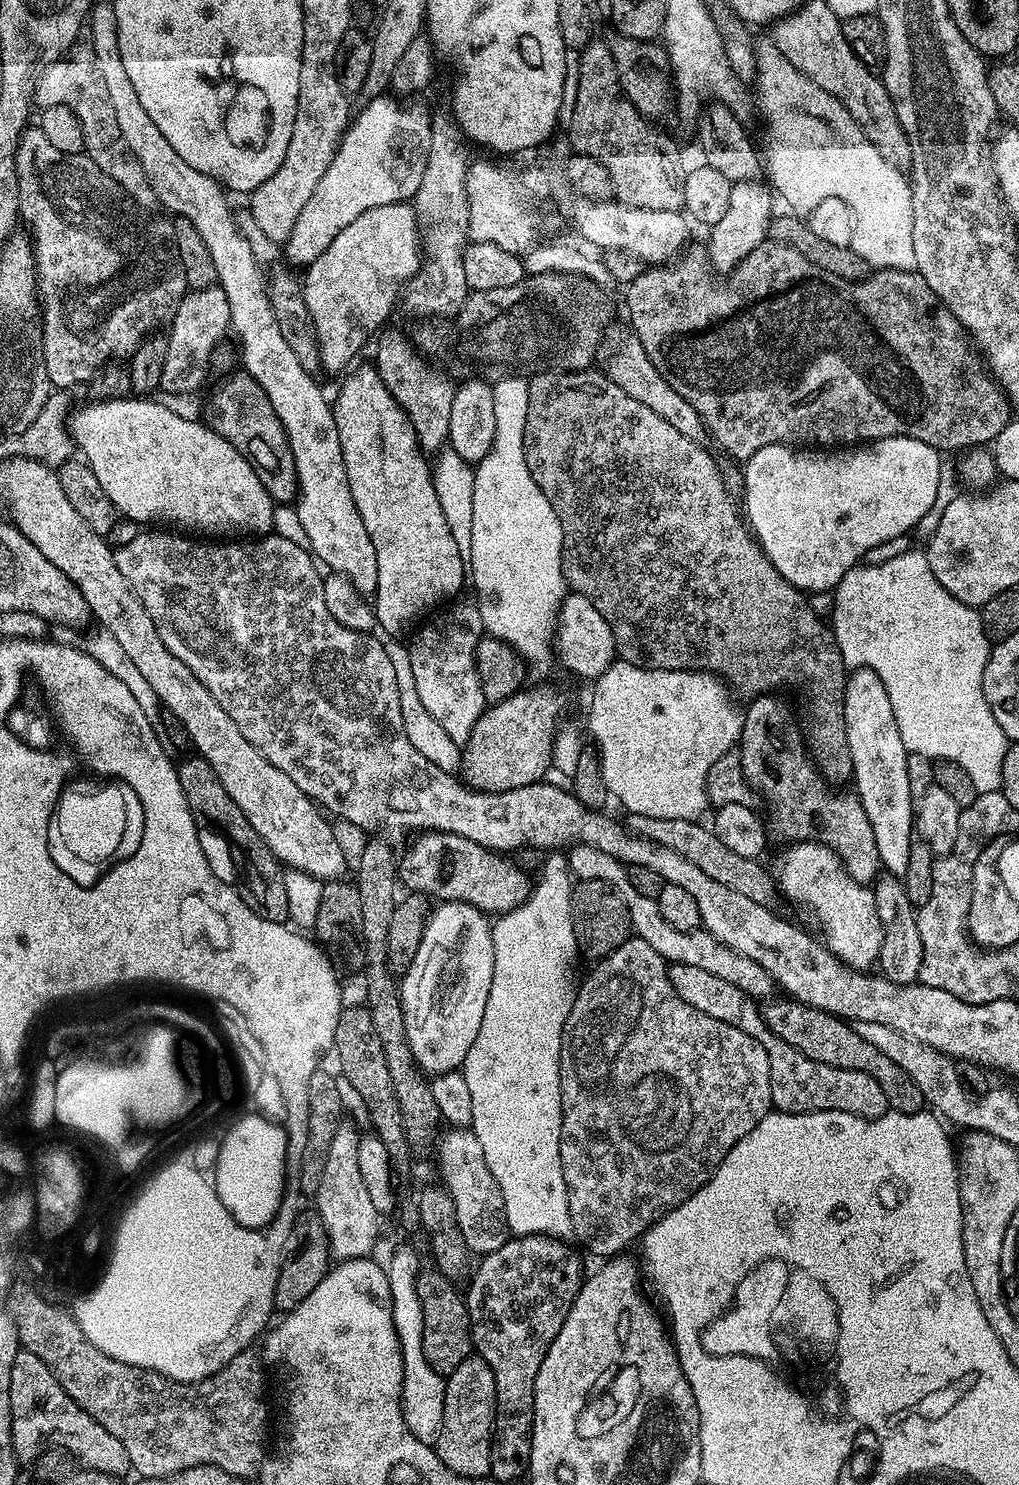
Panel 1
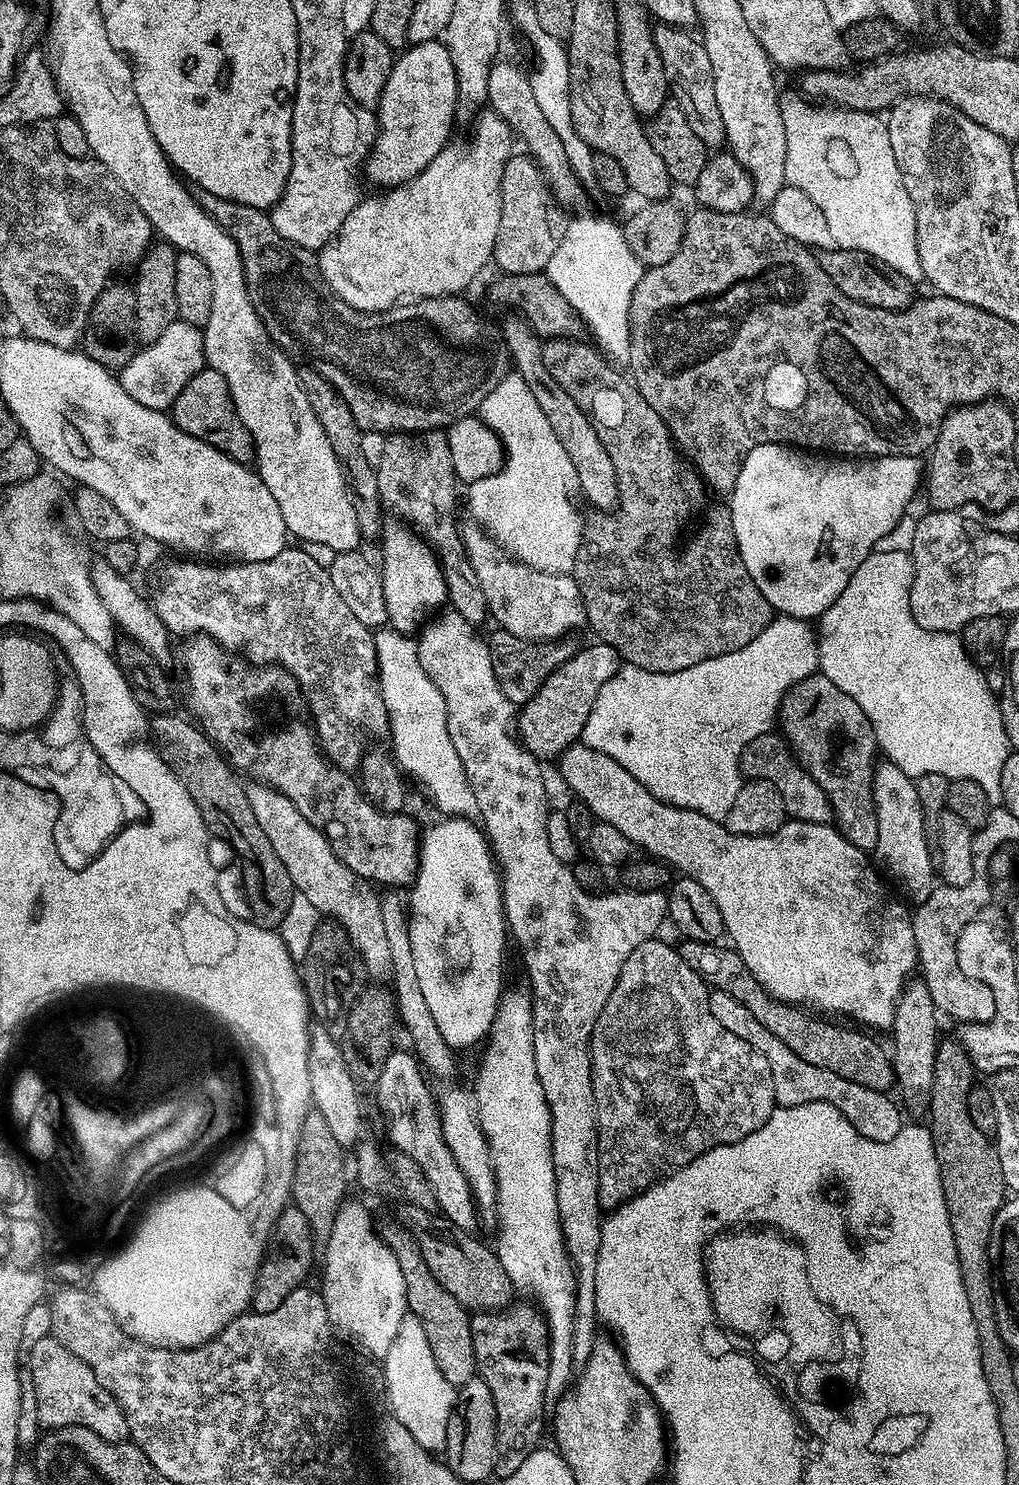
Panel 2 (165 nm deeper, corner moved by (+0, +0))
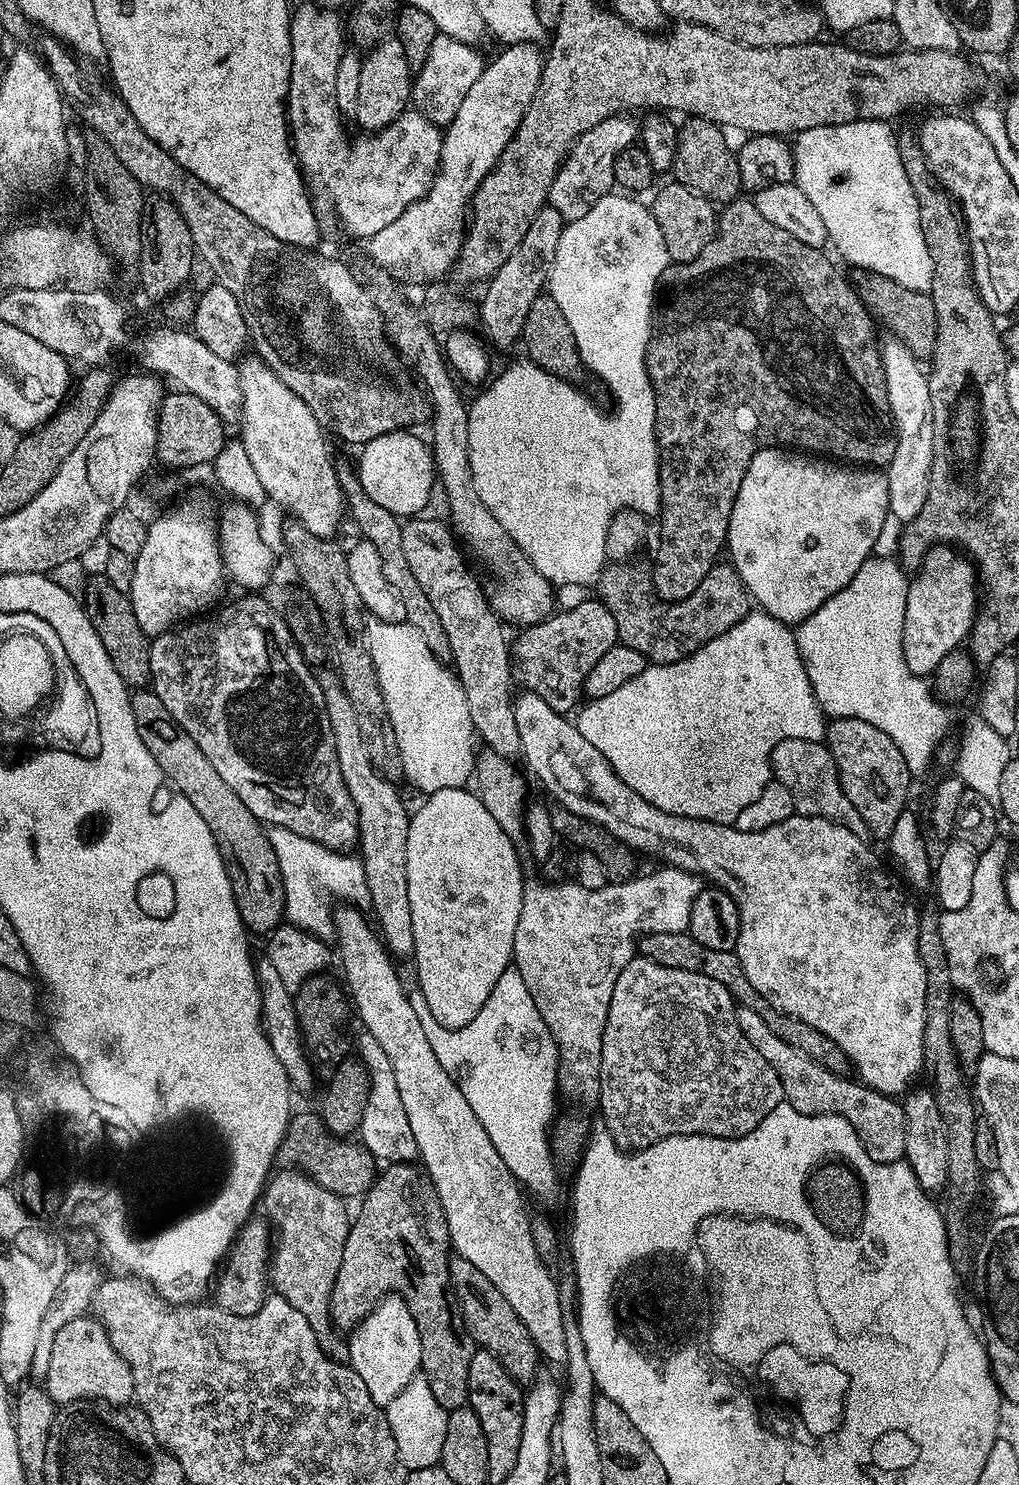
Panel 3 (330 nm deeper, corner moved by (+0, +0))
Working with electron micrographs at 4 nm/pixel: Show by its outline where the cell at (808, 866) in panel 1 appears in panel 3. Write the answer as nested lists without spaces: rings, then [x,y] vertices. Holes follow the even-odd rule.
[[[521,691],[519,695],[513,699],[512,709],[514,710],[514,726],[518,726],[520,735],[520,756],[528,763],[527,771],[529,773],[532,771],[540,779],[541,786],[556,799],[555,803],[561,808],[578,814],[586,822],[592,823],[593,820],[597,824],[595,826],[597,829],[614,834],[614,838],[622,841],[625,848],[630,848],[637,854],[645,852],[648,856],[661,856],[664,859],[661,861],[665,865],[694,872],[705,881],[722,889],[726,894],[730,894],[730,898],[734,898],[734,902],[738,906],[740,915],[740,933],[734,951],[737,958],[740,959],[740,965],[750,986],[754,986],[754,990],[758,990],[758,994],[762,994],[762,998],[769,1000],[777,1012],[798,1018],[802,1022],[814,1026],[814,1030],[822,1030],[822,1034],[826,1034],[826,1038],[838,1042],[840,1049],[848,1055],[848,1063],[854,1072],[856,1068],[857,1074],[855,1073],[855,1075],[858,1077],[859,1083],[864,1084],[867,1088],[873,1088],[875,1092],[880,1092],[884,1096],[893,1098],[907,1093],[913,1087],[912,1079],[916,1075],[918,1077],[921,1075],[924,1066],[922,1034],[926,1026],[926,970],[922,966],[922,958],[918,958],[920,917],[918,908],[915,908],[900,893],[901,885],[895,879],[892,881],[888,877],[889,869],[887,867],[884,869],[880,865],[879,858],[868,849],[869,841],[850,834],[850,830],[846,830],[846,826],[817,816],[797,814],[786,818],[786,822],[778,822],[778,826],[770,826],[766,830],[757,832],[743,832],[730,824],[706,822],[702,818],[686,818],[678,814],[666,814],[666,810],[658,810],[658,806],[650,806],[650,802],[646,802],[646,798],[642,798],[642,794],[636,794],[634,790],[630,790],[630,786],[626,786],[626,782],[622,782],[622,778],[618,778],[618,774],[610,766],[610,762],[606,762],[604,755],[598,750],[594,750],[594,746],[590,746],[590,742],[586,742],[586,738],[582,738],[575,723],[567,715],[555,712],[538,694]]]

